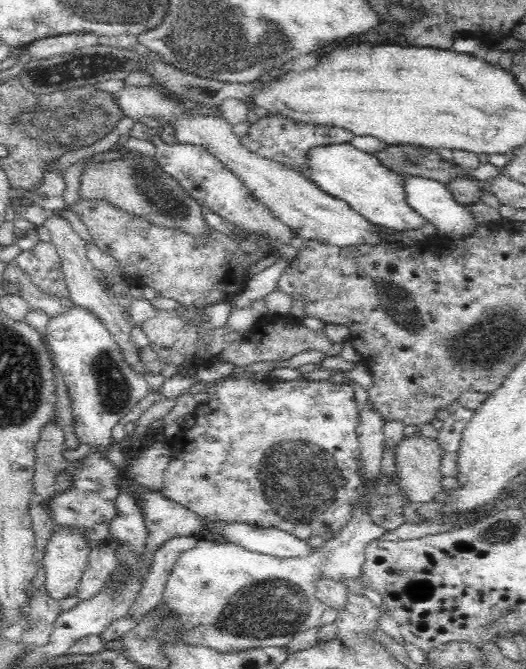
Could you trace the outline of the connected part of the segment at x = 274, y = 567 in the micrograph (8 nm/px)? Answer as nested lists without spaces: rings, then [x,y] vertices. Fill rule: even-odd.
[[[360,504],[360,507],[353,512],[354,516],[350,516],[350,522],[340,532],[329,538],[324,546],[311,549],[306,556],[280,558],[250,552],[232,543],[207,541],[200,537],[190,550],[183,552],[177,558],[166,581],[160,605],[167,605],[171,612],[178,612],[179,616],[183,616],[183,620],[186,620],[183,636],[186,636],[192,644],[218,648],[224,653],[233,652],[233,649],[273,645],[286,647],[296,634],[306,632],[320,624],[320,617],[326,607],[316,596],[316,587],[314,587],[316,578],[321,574],[338,581],[358,579],[365,562],[365,546],[372,539],[384,534],[384,528],[370,521],[370,506]]]

